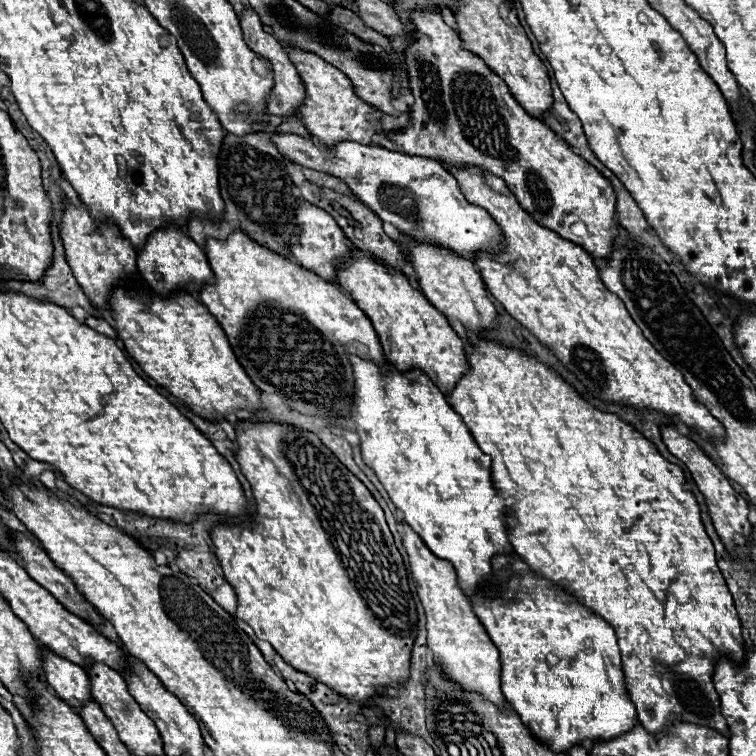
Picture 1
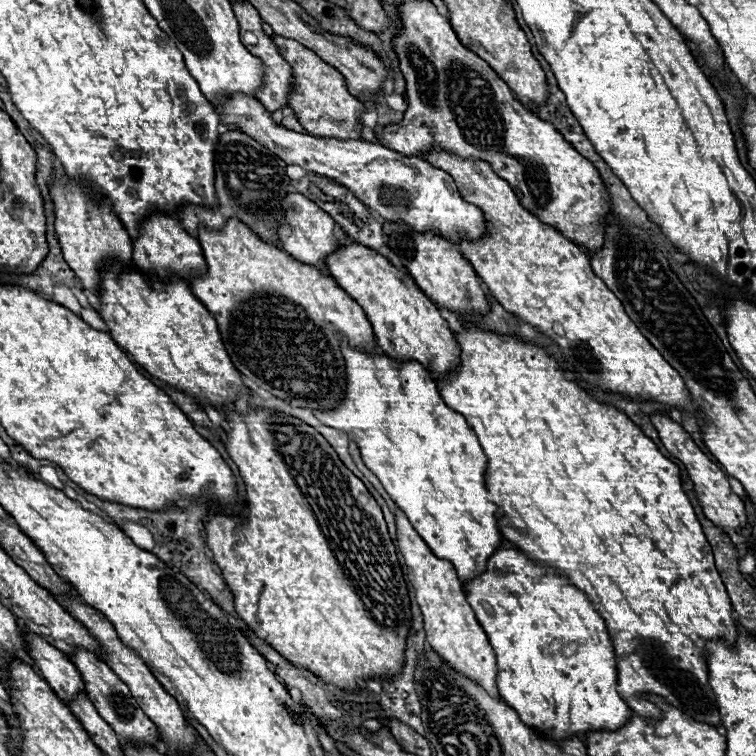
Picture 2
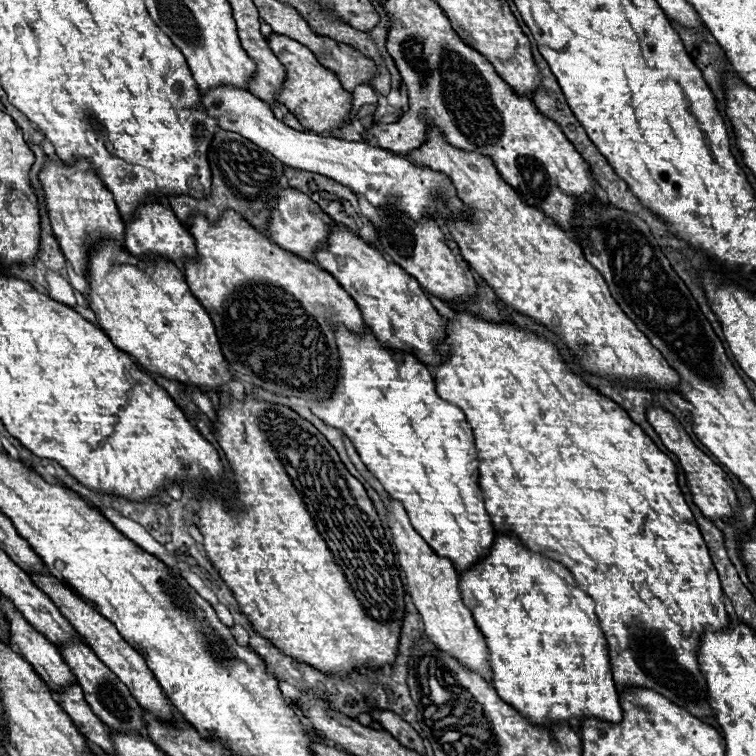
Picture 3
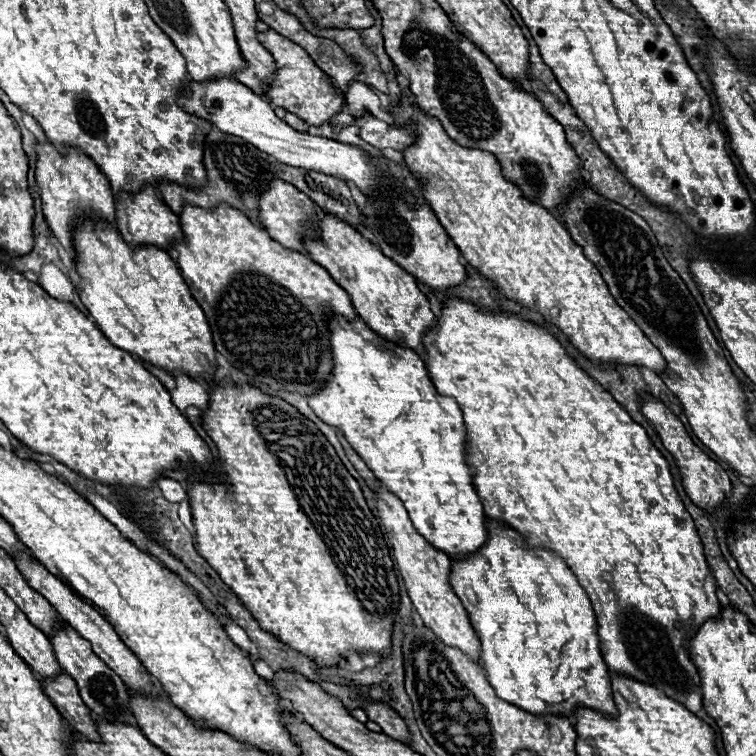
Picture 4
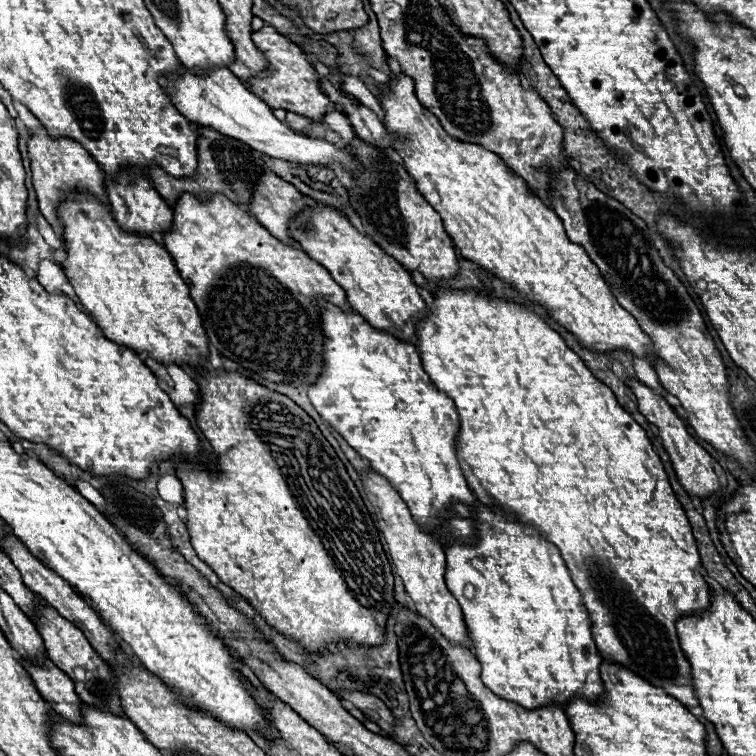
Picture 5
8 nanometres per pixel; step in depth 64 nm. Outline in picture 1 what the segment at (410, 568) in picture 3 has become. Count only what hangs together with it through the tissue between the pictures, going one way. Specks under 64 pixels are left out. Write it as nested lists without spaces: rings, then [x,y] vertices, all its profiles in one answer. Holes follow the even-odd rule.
[[[404,524],[404,548],[410,560],[410,572],[416,582],[418,598],[426,612],[426,630],[428,630],[428,648],[434,654],[436,664],[454,680],[460,682],[466,690],[476,690],[478,694],[484,694],[490,702],[504,708],[506,700],[500,692],[500,656],[496,646],[490,642],[484,626],[472,612],[470,600],[460,590],[456,572],[450,562],[436,558],[422,538]]]

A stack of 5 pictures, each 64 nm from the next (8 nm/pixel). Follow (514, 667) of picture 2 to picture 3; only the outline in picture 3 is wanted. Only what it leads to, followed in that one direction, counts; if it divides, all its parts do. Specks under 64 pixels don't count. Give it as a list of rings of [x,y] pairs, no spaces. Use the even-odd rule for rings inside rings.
[[[496,530],[490,552],[480,562],[458,574],[458,588],[486,640],[492,686],[504,702],[536,724],[568,722],[578,728],[588,716],[606,722],[622,720],[622,708],[610,672],[608,648],[600,620],[594,614],[594,602],[578,588],[568,568],[544,554],[528,550],[516,536]]]

